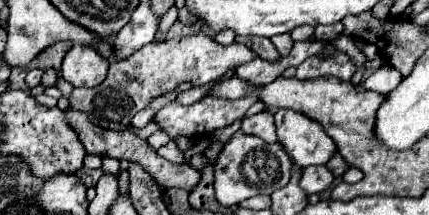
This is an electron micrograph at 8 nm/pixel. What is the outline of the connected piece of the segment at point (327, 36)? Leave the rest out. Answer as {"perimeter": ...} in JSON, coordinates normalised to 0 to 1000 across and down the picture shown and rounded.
{"perimeter":[[[776,107],[776,116],[739,116],[739,126],[734,126],[734,181],[748,181],[748,191],[772,200],[795,144],[800,144],[800,116],[795,116],[795,107]]]}

